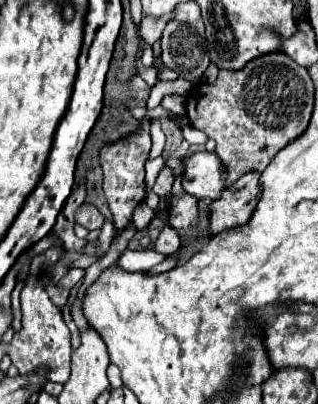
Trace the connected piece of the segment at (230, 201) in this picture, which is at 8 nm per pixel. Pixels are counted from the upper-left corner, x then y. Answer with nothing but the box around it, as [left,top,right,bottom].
[209,171,259,235]

